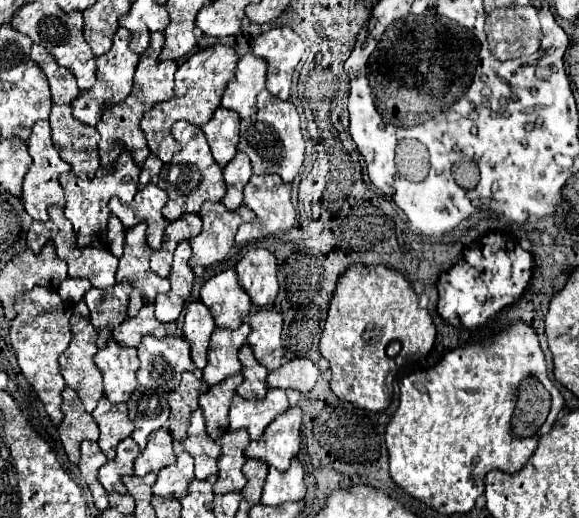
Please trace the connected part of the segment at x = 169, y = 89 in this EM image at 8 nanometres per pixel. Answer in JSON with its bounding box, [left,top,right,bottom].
[96,33,178,167]

